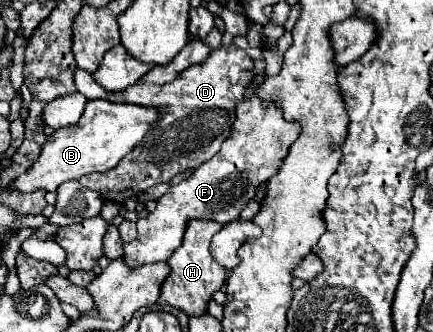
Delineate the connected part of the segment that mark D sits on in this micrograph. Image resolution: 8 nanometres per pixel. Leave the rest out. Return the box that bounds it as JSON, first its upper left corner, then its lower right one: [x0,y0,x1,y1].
[81,46,253,204]

